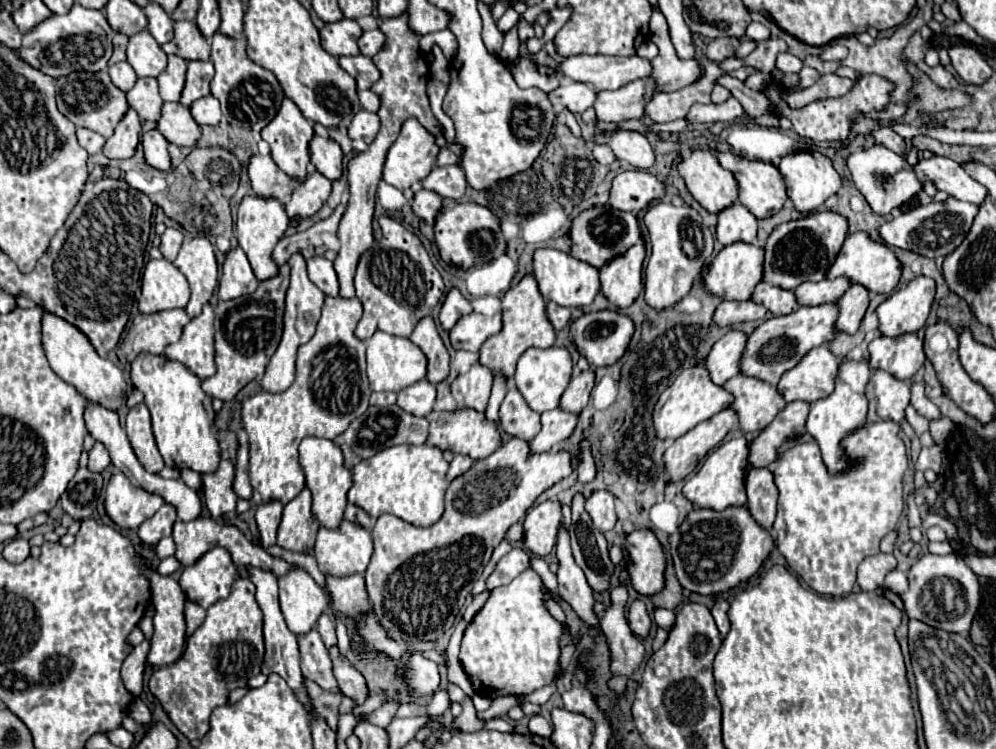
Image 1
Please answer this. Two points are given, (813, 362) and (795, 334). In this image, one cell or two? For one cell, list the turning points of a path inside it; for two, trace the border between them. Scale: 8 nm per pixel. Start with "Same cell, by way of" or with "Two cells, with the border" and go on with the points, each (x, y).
Two cells, with the border (776, 385), (781, 381), (783, 374), (795, 368), (811, 350), (817, 349), (819, 346), (828, 345)

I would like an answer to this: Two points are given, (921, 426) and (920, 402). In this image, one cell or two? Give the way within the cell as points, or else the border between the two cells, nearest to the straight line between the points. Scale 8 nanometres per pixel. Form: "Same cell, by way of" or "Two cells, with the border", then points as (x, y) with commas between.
Two cells, with the border (910, 405), (917, 411), (917, 414), (920, 414), (921, 416), (923, 416), (923, 418), (926, 418), (930, 423)

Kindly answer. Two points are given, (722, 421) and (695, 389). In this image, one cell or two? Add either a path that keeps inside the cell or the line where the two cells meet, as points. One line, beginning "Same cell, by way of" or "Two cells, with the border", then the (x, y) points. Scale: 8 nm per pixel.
Two cells, with the border (669, 442), (680, 438), (683, 434), (689, 432), (691, 428), (708, 420), (717, 412), (731, 407)

